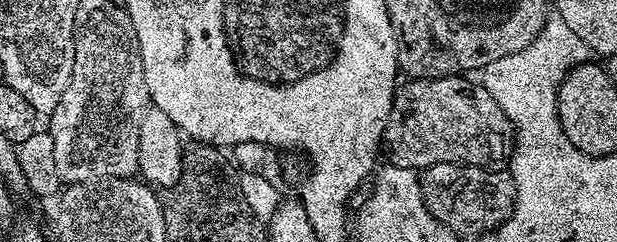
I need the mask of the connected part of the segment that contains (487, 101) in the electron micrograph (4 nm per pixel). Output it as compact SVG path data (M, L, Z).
M460 75L457 77L429 77L426 79L407 79L396 88L395 97L391 101L391 110L387 116L387 121L383 124L383 139L381 142L382 156L387 156L392 161L394 168L399 171L422 171L433 167L437 163L453 163L454 165L476 165L482 169L499 167L508 160L509 154L513 148L513 130L511 128L511 119L506 108L499 106L499 101L483 85L474 85L471 79Z

